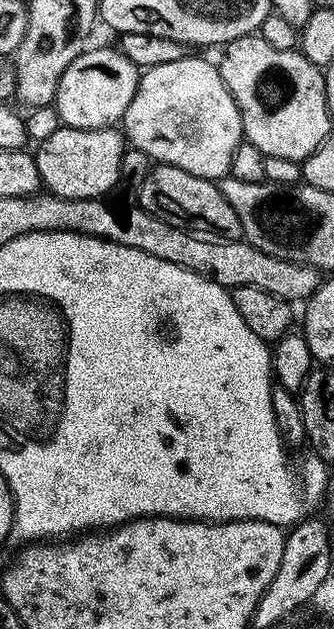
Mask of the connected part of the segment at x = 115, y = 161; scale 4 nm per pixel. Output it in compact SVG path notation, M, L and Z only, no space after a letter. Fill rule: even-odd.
M64 125L50 139L35 146L36 170L41 186L62 199L100 199L111 194L118 183L126 138L119 128L75 129Z

